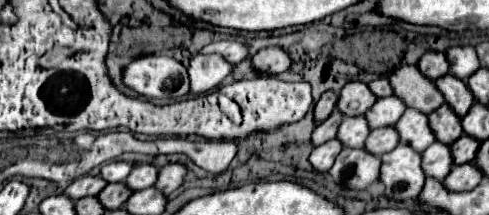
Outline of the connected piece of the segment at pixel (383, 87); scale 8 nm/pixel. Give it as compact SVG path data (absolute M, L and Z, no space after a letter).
M376 79L376 81L370 81L368 87L370 87L372 95L376 95L376 99L392 95L392 93L390 93L390 83L388 83L388 79Z

